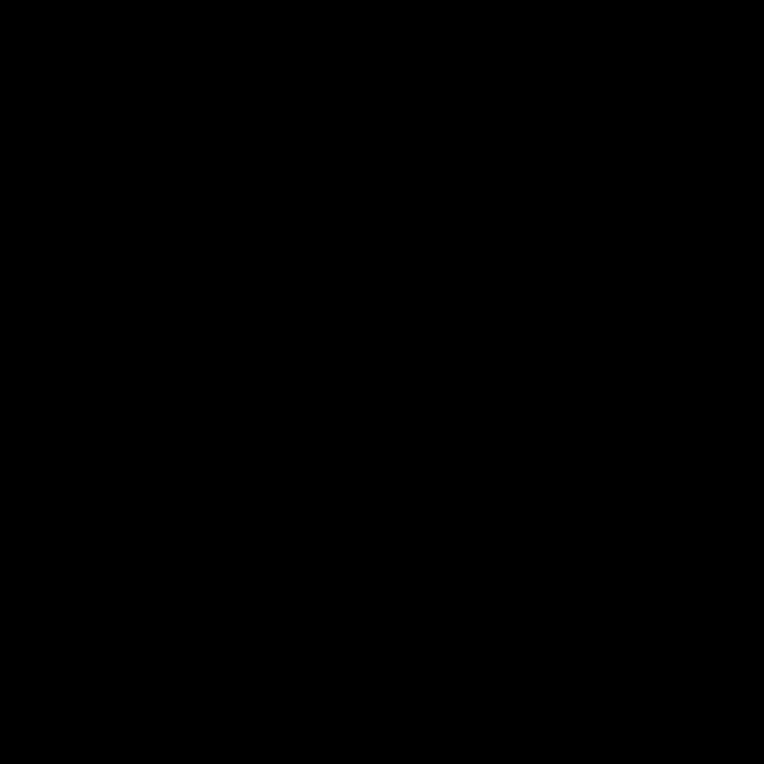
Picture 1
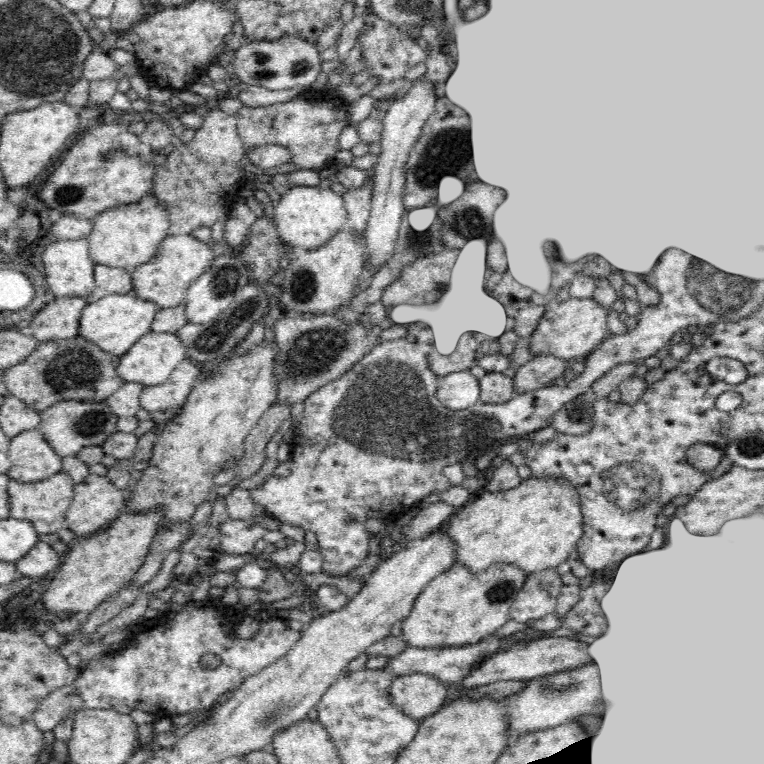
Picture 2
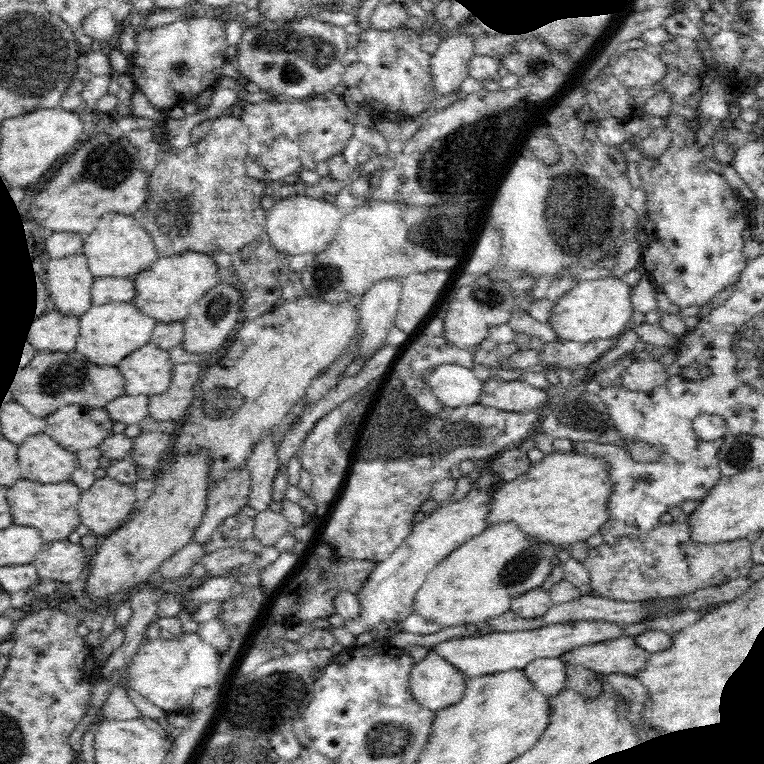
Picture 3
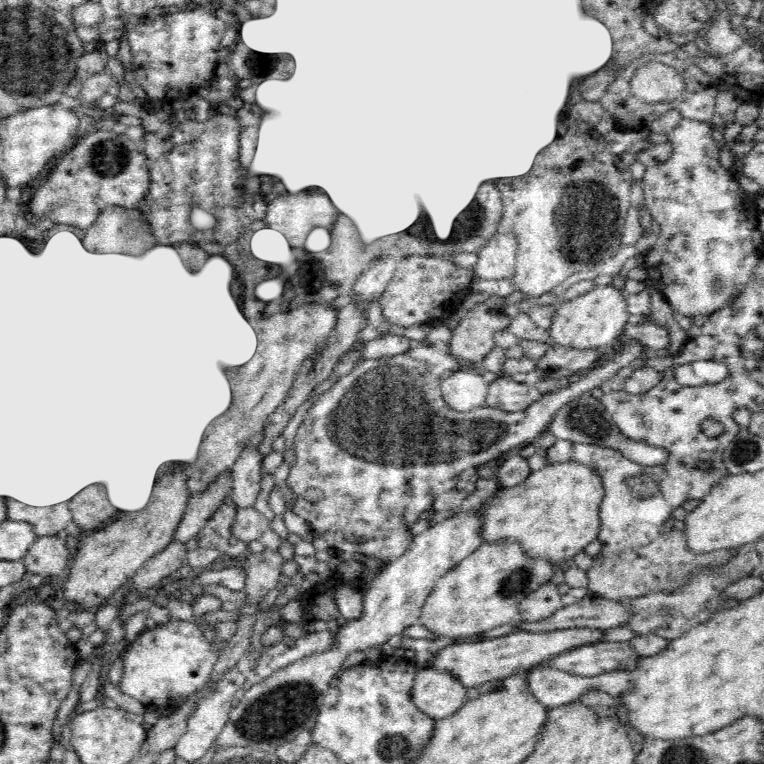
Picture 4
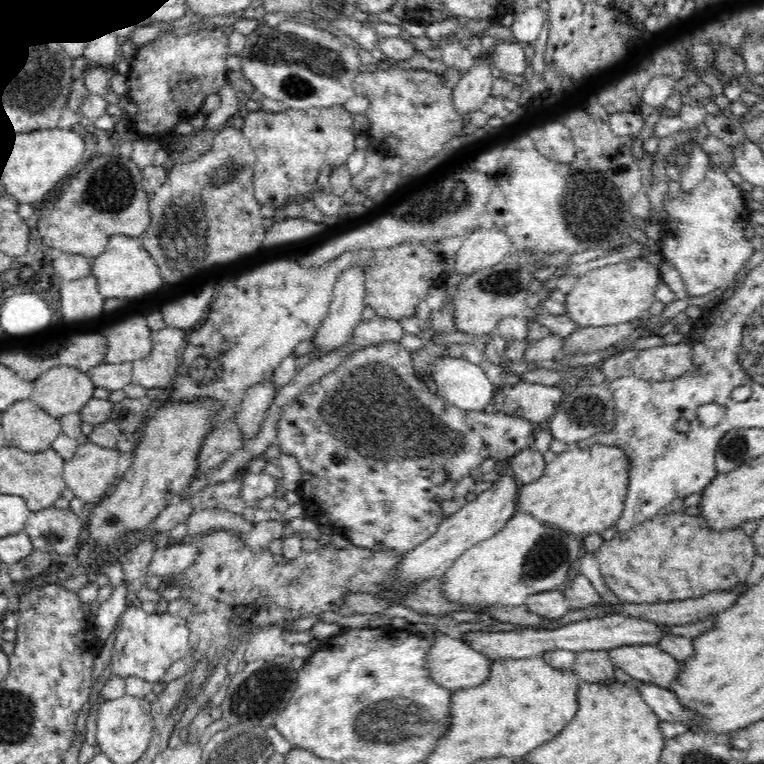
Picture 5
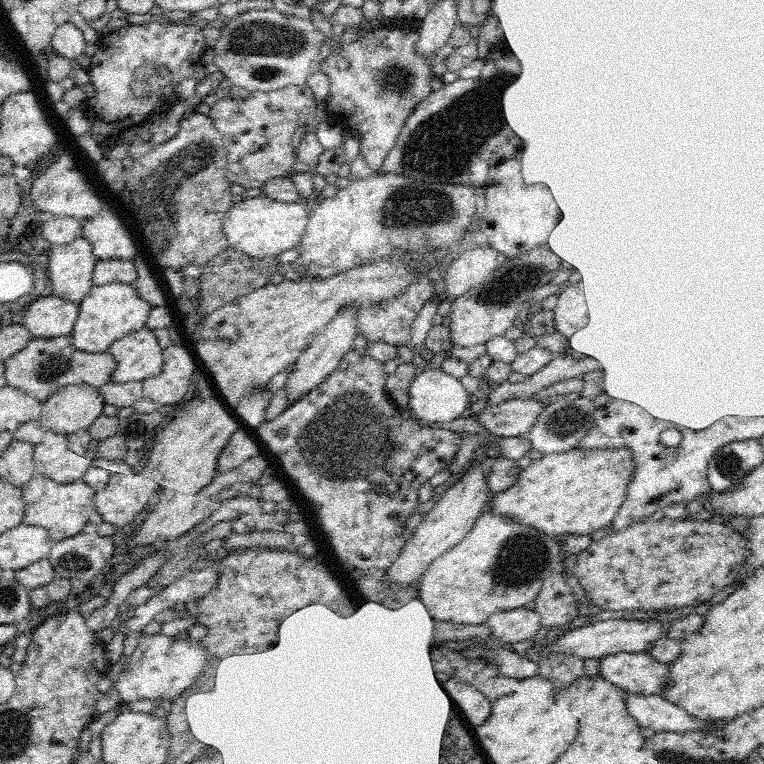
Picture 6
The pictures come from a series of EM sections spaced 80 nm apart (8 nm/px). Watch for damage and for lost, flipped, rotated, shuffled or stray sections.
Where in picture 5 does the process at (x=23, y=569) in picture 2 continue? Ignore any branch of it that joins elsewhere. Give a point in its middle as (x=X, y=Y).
(x=54, y=531)

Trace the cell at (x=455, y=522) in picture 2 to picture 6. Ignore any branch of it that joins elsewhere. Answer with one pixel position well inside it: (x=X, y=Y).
(x=575, y=492)

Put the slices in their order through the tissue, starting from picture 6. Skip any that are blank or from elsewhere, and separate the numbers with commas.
6, 5, 3, 4, 2

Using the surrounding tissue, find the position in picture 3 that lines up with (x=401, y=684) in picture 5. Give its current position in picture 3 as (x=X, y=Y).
(x=402, y=702)

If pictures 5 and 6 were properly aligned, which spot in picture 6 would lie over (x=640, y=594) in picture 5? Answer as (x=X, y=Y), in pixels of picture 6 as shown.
(x=619, y=598)

